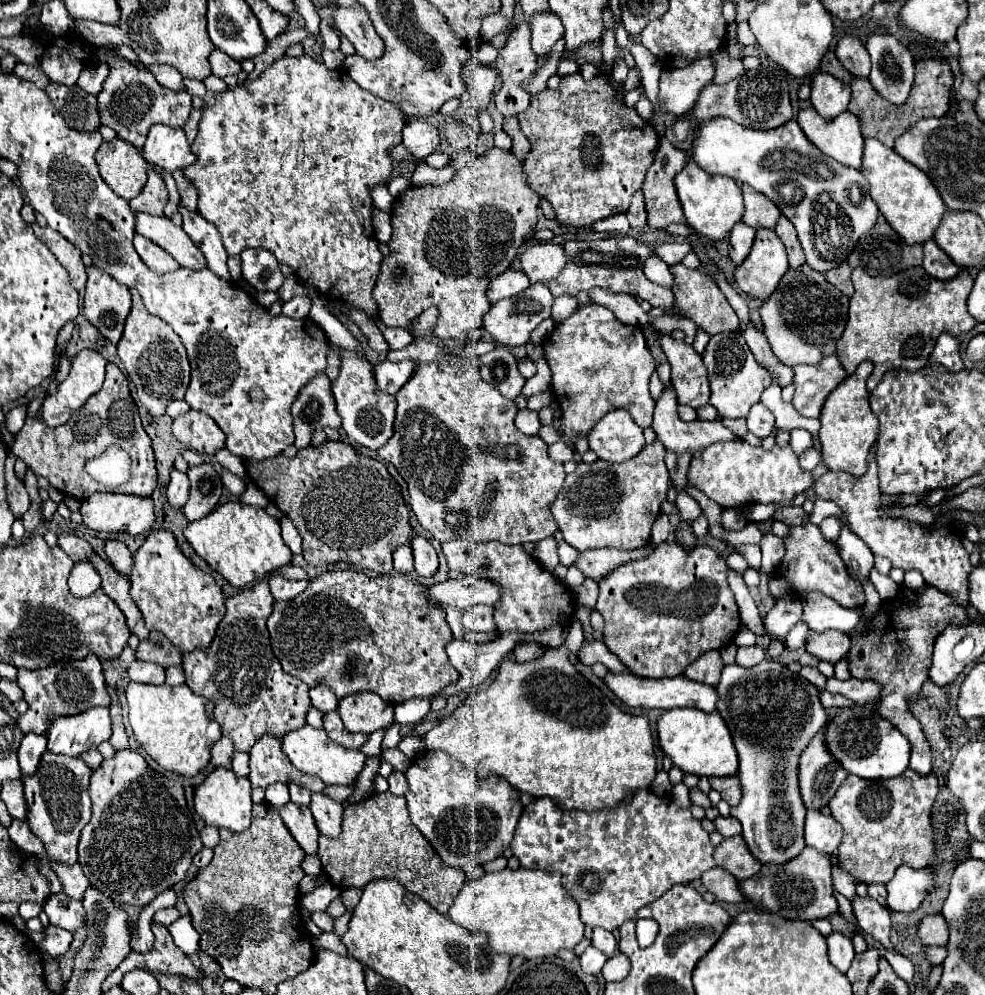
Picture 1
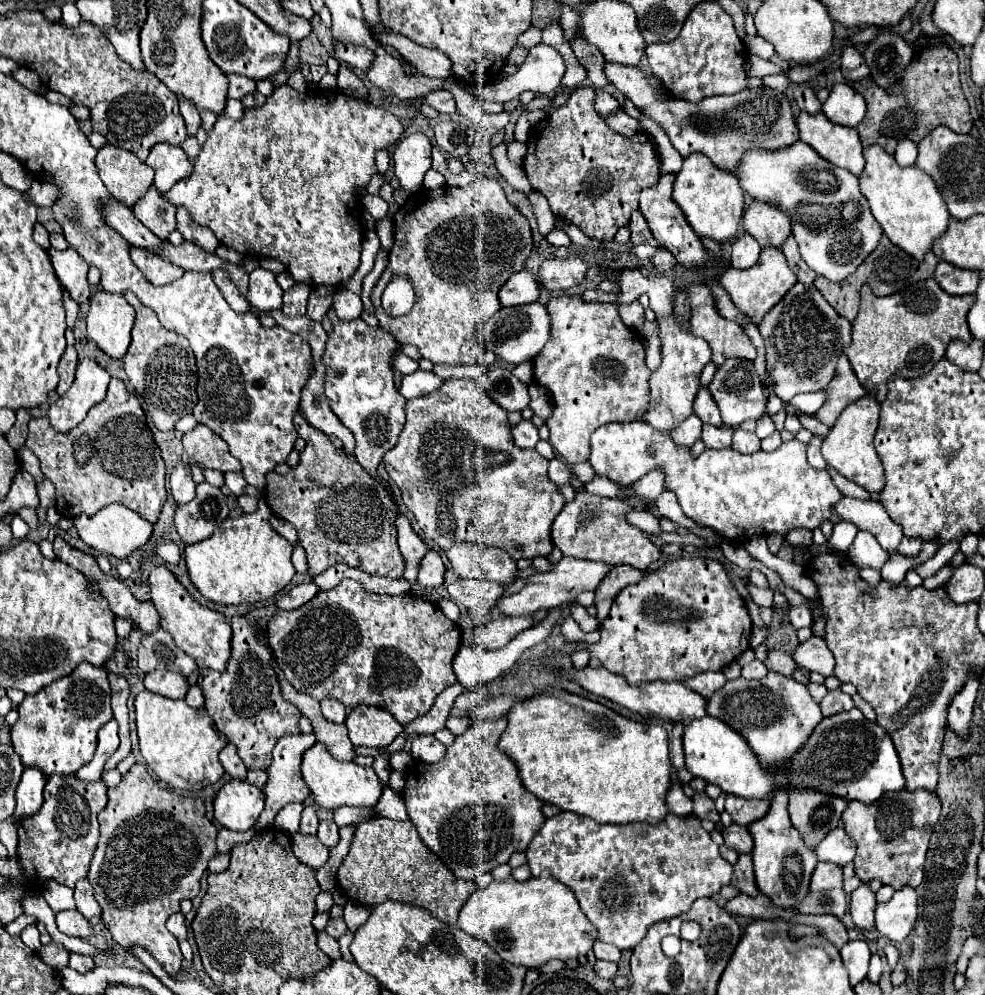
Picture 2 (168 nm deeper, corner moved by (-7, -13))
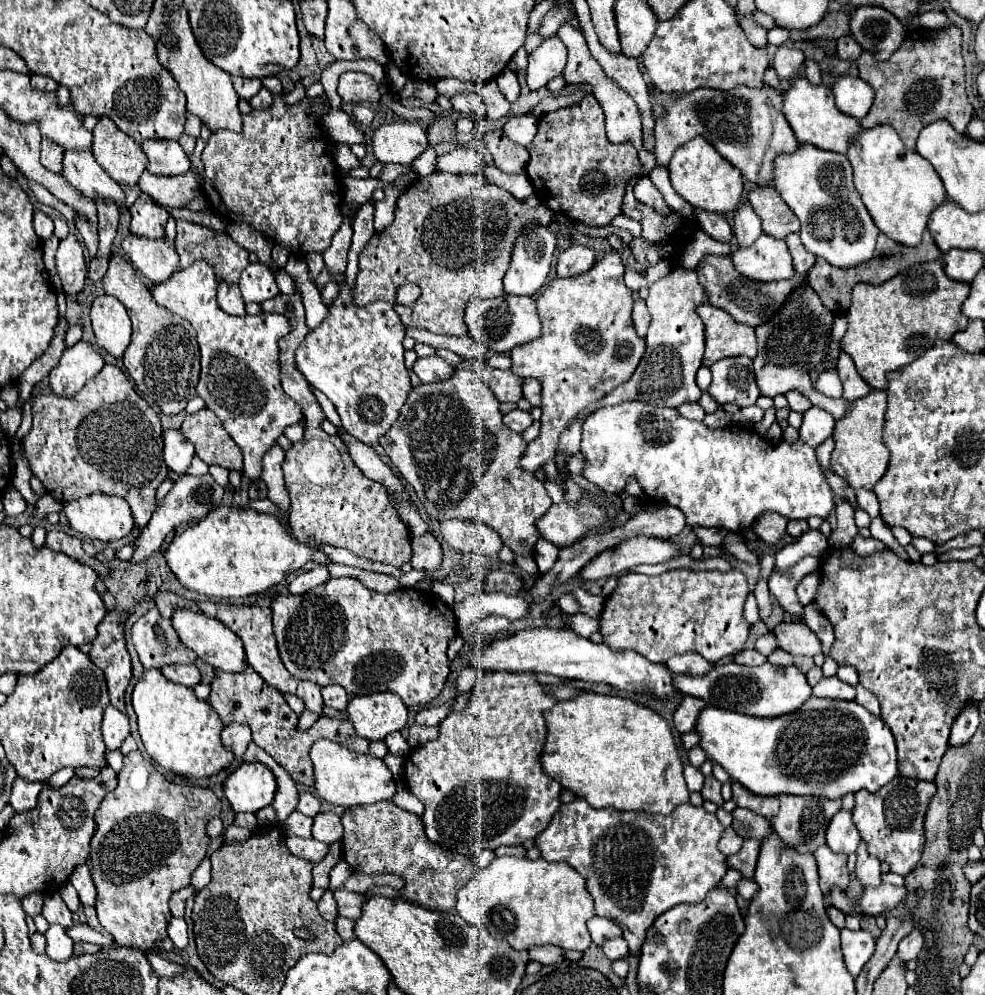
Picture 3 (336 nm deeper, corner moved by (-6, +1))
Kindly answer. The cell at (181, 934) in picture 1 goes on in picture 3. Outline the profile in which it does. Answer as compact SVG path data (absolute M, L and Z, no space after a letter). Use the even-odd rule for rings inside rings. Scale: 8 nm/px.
M171 918L169 928L167 928L167 934L169 934L169 938L173 940L173 944L175 944L177 948L185 948L187 942L189 942L187 922L185 922L183 918Z

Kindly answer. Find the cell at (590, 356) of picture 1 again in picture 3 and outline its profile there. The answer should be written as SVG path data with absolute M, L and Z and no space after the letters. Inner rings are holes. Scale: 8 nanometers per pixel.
M607 252L585 274L575 278L551 280L543 290L543 294L537 298L539 318L543 322L541 338L511 350L511 360L513 360L511 370L521 378L535 378L541 382L541 410L543 410L541 434L537 440L529 442L529 448L525 450L525 456L521 462L521 466L525 466L523 470L535 472L539 466L553 460L553 452L557 450L561 432L567 430L575 422L575 418L581 416L591 404L603 400L611 390L627 382L635 372L639 360L643 358L645 342L637 336L633 328L633 320L631 320L633 298L631 298L631 290L623 282L623 272L625 272L625 266L621 264L619 254Z

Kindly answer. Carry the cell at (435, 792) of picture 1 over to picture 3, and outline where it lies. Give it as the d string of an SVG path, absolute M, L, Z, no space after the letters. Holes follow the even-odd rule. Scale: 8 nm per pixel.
M491 672L483 674L463 712L451 712L439 730L439 738L415 748L405 760L405 782L409 790L425 804L421 816L425 834L431 842L473 858L479 850L499 846L517 846L535 838L547 828L559 808L561 786L539 768L539 750L543 748L545 720L543 710L557 700L547 696L531 674Z

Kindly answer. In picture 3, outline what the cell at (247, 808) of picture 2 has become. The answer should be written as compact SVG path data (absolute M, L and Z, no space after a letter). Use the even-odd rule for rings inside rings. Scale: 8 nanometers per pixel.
M243 762L229 774L223 792L235 812L257 812L273 802L275 776L259 762Z

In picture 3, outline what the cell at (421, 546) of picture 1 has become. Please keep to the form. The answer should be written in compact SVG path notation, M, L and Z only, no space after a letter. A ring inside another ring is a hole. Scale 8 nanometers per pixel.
M431 532L419 538L411 538L411 548L413 548L411 566L415 570L425 570L425 572L439 570L443 562L443 550Z

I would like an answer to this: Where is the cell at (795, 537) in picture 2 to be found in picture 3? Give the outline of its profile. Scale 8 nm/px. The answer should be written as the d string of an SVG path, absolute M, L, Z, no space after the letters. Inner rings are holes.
M789 520L789 524L787 524L787 534L791 534L793 538L799 538L807 530L809 530L807 520Z

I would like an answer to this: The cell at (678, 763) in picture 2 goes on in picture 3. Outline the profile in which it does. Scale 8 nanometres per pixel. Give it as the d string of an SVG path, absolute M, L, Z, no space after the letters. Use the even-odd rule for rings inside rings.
M683 696L679 708L673 714L673 726L681 736L695 726L695 718L703 706L705 706L705 700L699 700L695 696Z

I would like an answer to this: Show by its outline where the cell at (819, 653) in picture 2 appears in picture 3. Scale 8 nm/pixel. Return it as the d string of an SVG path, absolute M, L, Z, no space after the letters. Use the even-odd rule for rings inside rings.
M781 622L773 628L773 634L779 638L779 648L795 656L817 656L825 654L823 644L817 634L803 622Z

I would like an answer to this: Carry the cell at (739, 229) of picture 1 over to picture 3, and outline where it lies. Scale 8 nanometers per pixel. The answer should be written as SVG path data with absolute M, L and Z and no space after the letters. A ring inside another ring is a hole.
M743 204L735 218L733 218L733 232L735 232L735 238L739 242L741 248L747 248L751 244L755 244L755 240L763 234L761 230L761 220L759 216L751 210L749 204Z

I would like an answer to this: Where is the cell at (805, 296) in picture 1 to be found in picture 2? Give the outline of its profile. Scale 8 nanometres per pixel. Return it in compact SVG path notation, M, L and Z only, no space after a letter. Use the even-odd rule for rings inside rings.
M794 284L792 290L776 304L758 324L766 344L766 370L772 378L774 394L790 402L800 392L818 392L828 386L834 376L838 356L850 344L852 324L842 318L814 288Z

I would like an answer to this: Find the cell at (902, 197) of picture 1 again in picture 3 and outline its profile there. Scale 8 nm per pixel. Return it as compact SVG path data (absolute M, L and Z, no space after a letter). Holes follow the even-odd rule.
M887 124L861 130L859 140L851 146L847 158L853 166L855 188L877 228L895 242L917 246L927 228L929 214L947 200L935 168L915 150L907 150L895 130Z

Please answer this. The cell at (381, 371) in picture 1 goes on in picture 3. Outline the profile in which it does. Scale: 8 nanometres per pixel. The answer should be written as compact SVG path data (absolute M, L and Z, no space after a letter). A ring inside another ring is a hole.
M431 356L431 358L417 358L413 372L421 382L427 384L427 382L449 378L453 374L453 368L439 356Z

